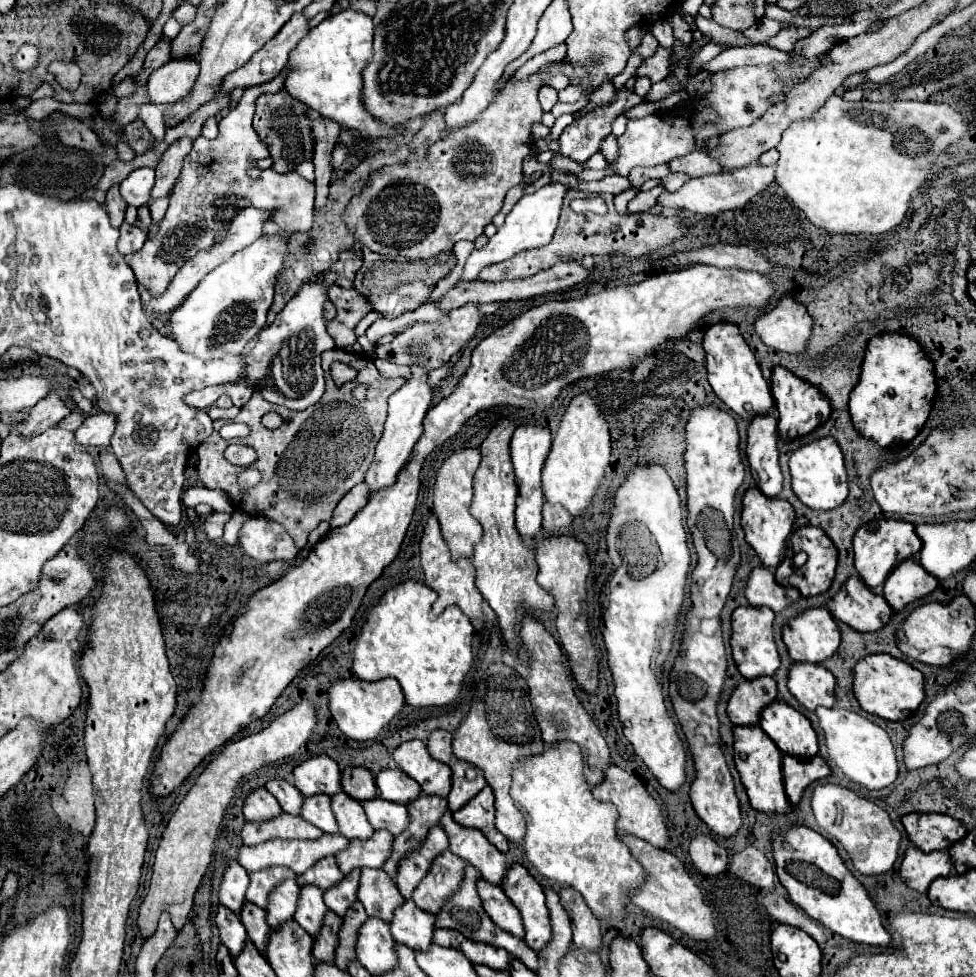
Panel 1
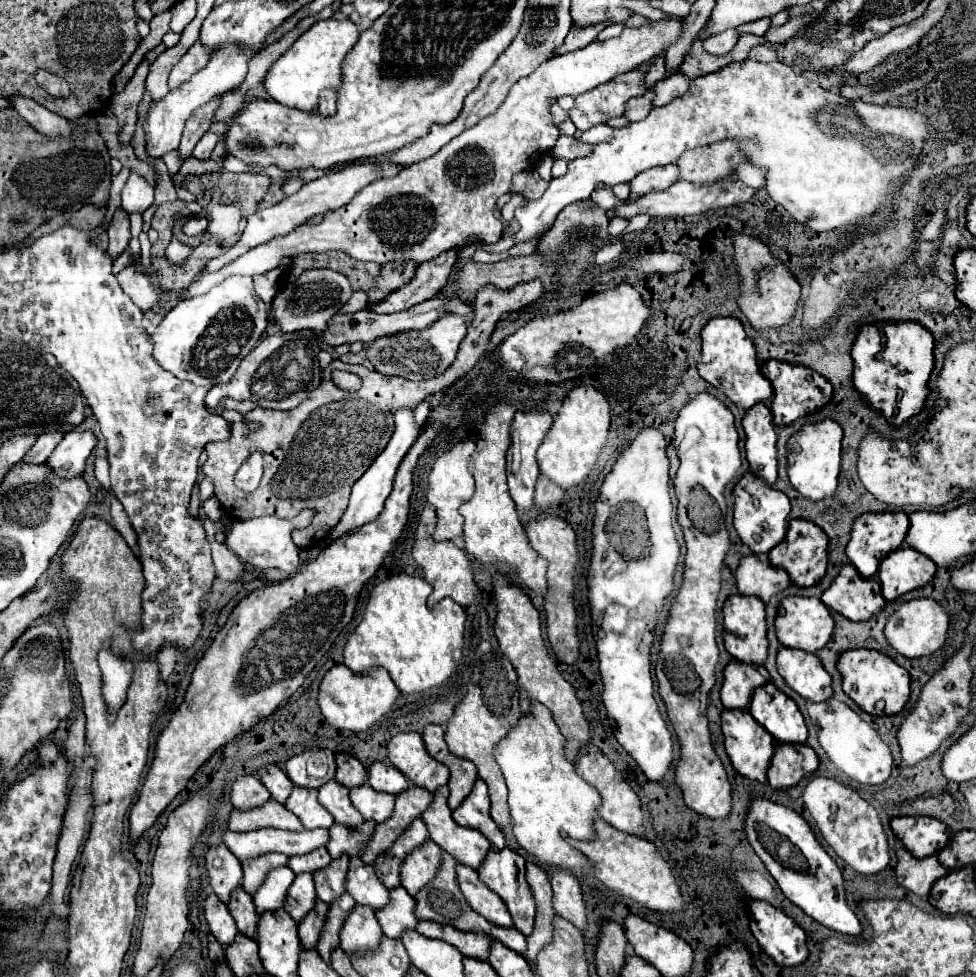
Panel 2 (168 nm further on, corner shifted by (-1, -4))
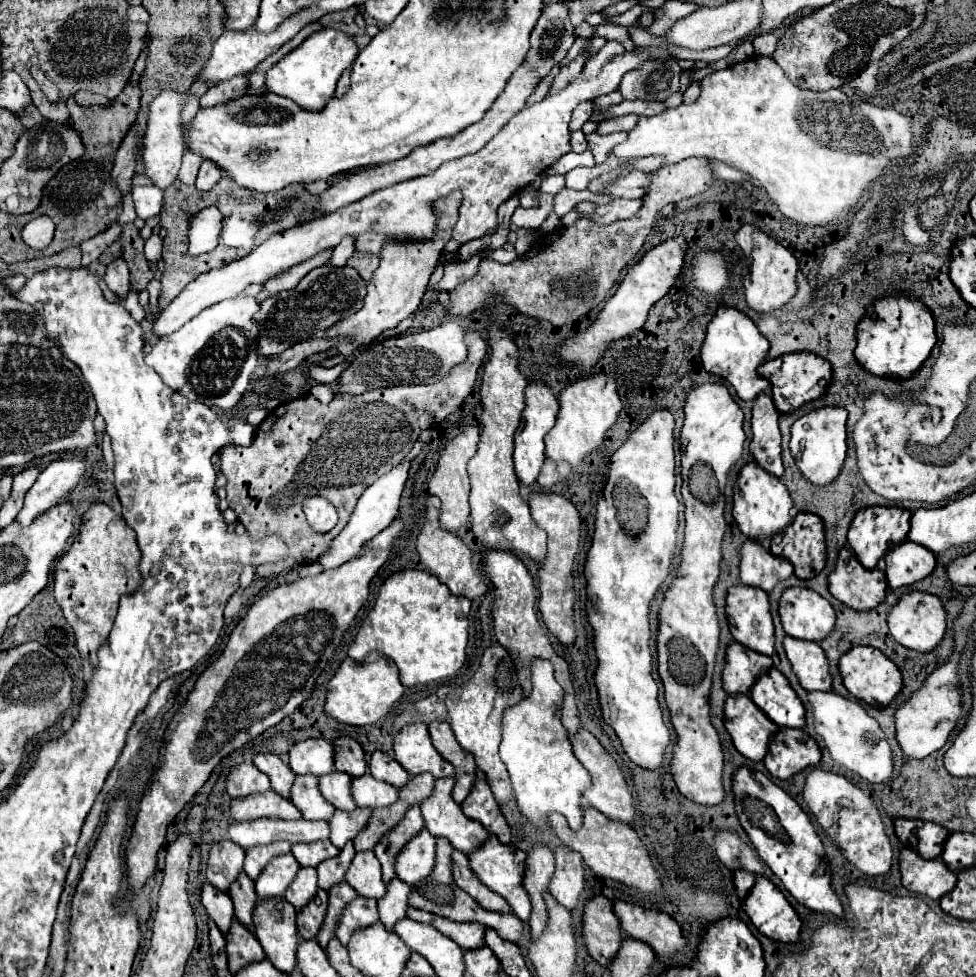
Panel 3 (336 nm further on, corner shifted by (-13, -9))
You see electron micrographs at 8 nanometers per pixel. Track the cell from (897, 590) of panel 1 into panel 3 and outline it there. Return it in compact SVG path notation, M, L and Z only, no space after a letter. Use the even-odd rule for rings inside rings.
M901 542L885 554L885 576L891 588L901 588L929 576L935 568L935 556L925 546Z

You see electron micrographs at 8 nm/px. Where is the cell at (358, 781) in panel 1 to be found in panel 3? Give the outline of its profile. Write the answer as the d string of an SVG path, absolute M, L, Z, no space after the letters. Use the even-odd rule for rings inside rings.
M341 736L341 738L335 738L331 744L333 744L333 750L335 750L333 758L335 758L335 768L337 770L347 772L353 778L367 772L365 752L359 746L359 742L355 742L349 736Z

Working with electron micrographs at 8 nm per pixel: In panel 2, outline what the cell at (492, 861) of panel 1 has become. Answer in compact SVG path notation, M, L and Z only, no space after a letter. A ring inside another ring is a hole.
M437 789L435 801L427 813L423 813L423 821L431 833L431 839L449 855L453 855L461 865L467 865L471 869L479 869L483 861L487 859L493 845L483 837L483 833L475 829L461 827L453 821L451 809L447 805L449 789Z

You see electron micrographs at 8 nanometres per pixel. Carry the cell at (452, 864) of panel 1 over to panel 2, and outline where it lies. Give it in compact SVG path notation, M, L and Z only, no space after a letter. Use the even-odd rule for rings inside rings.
M427 841L423 849L415 849L403 865L403 887L411 897L415 897L427 883L431 883L441 867L441 849L433 841Z

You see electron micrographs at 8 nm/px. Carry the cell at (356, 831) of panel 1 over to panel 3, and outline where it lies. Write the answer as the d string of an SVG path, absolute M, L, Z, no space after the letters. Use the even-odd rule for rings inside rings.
M331 772L319 776L321 794L339 810L355 810L355 802L351 798L351 776L343 772Z

